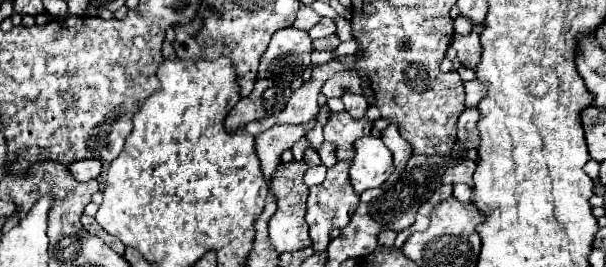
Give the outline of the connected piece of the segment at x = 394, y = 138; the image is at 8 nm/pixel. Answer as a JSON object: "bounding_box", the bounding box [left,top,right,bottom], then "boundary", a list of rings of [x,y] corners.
{"bounding_box":[381,123,413,169],"boundary":[[[391,123],[383,133],[381,139],[387,143],[389,151],[393,153],[393,163],[397,169],[405,169],[405,163],[409,161],[409,157],[413,155],[413,147],[409,147],[409,141],[405,141],[399,133],[399,125]]]}

